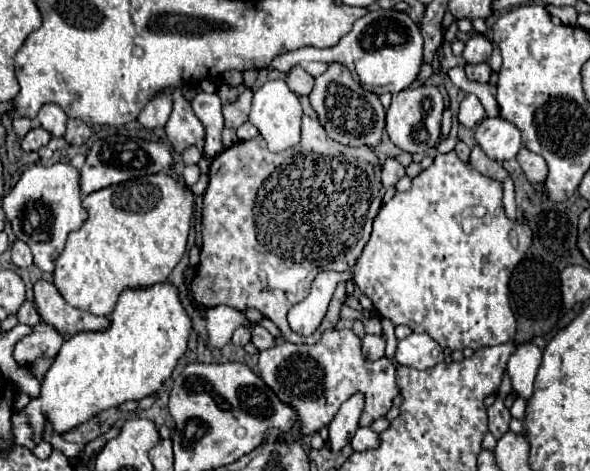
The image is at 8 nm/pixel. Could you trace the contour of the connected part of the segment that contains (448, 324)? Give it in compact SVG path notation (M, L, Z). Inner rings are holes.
M455 150L437 154L433 164L413 178L409 192L397 192L379 208L373 222L373 234L355 266L341 274L323 270L313 280L309 296L289 310L289 326L297 334L311 336L323 322L329 306L327 282L352 280L367 298L371 298L381 316L389 318L395 326L405 324L417 334L429 334L441 348L481 350L483 346L503 344L515 336L515 316L509 306L509 280L529 248L531 228L527 226L527 218L507 218L501 182L487 178L469 162L459 160Z

